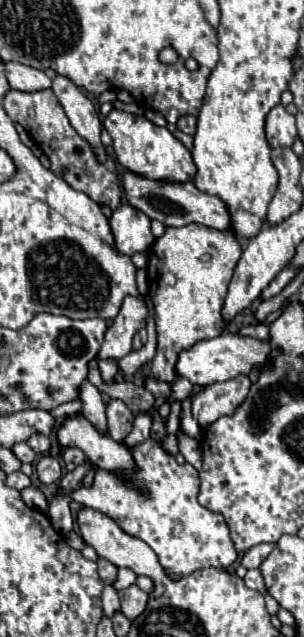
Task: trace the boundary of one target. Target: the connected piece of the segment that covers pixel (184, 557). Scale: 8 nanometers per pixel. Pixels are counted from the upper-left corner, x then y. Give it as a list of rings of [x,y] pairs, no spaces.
[[[145,440],[131,446],[135,470],[127,478],[111,470],[97,470],[91,486],[81,486],[69,496],[83,506],[95,508],[113,518],[121,530],[147,542],[159,556],[161,566],[169,578],[177,580],[201,568],[229,568],[237,560],[237,550],[231,542],[229,526],[221,514],[203,508],[197,502],[199,472],[191,464],[177,464],[177,460],[161,448],[155,440]]]

